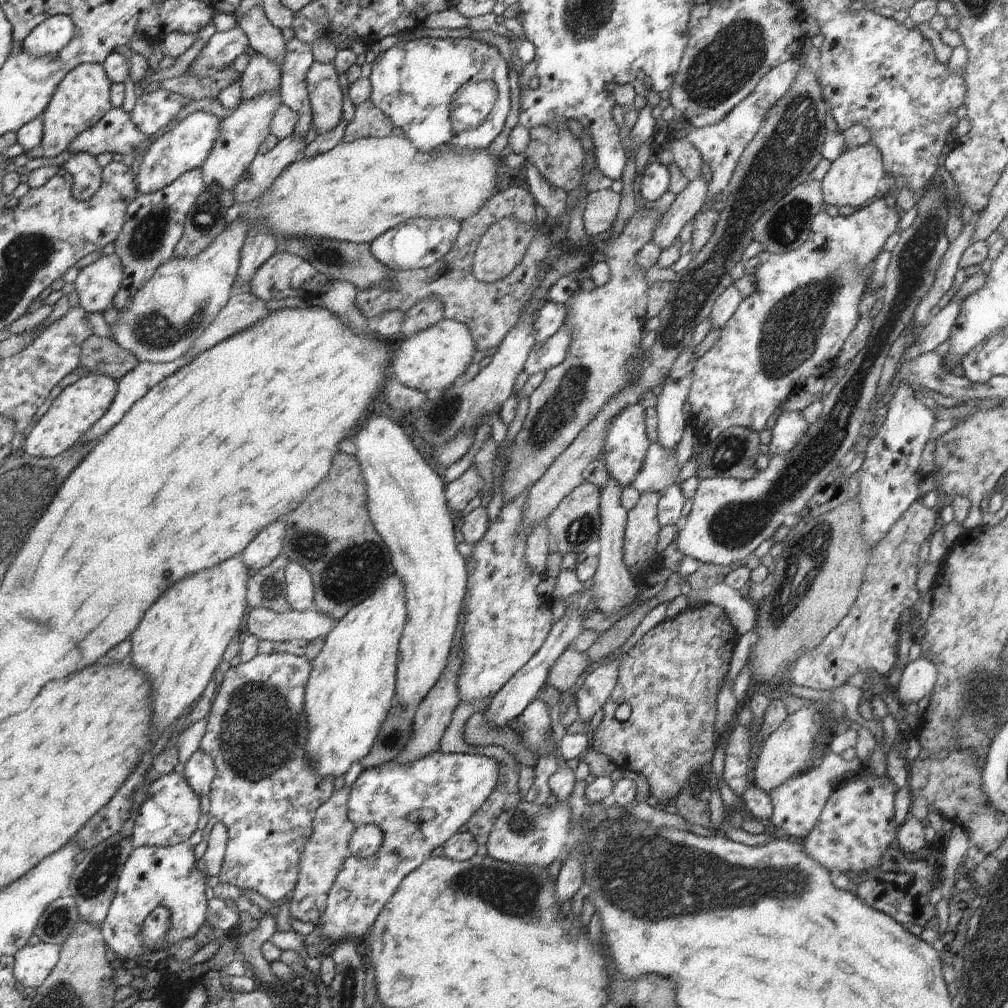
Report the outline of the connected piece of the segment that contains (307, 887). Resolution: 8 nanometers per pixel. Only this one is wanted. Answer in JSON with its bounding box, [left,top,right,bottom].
[289,786,355,924]

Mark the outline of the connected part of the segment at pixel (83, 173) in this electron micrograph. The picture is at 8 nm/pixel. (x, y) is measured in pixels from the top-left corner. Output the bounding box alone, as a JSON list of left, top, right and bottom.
[63,153,102,200]

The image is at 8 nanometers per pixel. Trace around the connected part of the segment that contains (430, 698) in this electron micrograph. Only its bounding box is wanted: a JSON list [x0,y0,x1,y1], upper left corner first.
[392,649,464,764]

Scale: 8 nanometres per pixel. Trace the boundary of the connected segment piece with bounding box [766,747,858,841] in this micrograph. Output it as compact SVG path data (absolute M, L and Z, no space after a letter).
M827 747L823 757L819 766L803 771L778 788L766 792L773 805L773 813L769 822L773 831L796 841L805 839L818 822L818 818L820 818L820 814L824 810L824 805L832 794L830 780L834 777L842 777L844 771L853 770L858 766L855 761L846 761Z

